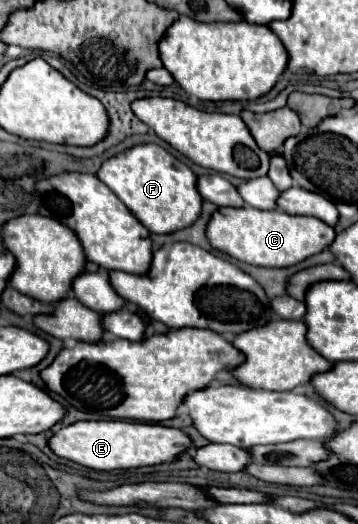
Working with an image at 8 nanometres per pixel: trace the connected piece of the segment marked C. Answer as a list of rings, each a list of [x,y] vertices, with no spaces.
[[[218,207],[208,221],[208,241],[238,261],[262,267],[288,267],[322,251],[334,241],[336,233],[330,225],[316,217],[288,215],[282,211],[260,211],[254,207]]]

